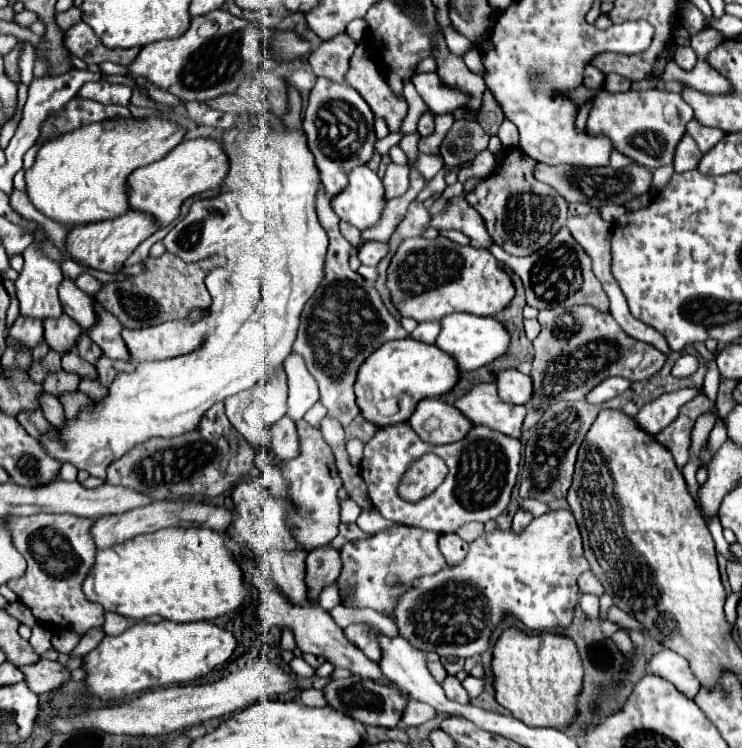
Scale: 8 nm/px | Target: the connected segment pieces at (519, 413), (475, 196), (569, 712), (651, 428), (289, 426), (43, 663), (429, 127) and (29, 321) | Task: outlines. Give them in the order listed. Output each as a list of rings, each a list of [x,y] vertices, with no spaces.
[[[493,383],[475,385],[453,405],[475,425],[497,429],[499,433],[505,433],[509,437],[521,437],[521,425],[527,415],[527,409],[523,405],[499,401],[497,387]]]
[[[509,149],[503,161],[503,169],[479,183],[475,191],[467,195],[471,207],[477,209],[483,217],[493,241],[509,255],[517,257],[529,257],[531,253],[543,249],[543,245],[547,245],[567,221],[565,199],[559,197],[549,185],[535,181],[535,165],[537,161],[527,157],[523,151]]]
[[[507,629],[493,649],[493,673],[495,673],[495,697],[515,719],[531,727],[553,727],[567,729],[577,715],[577,697],[583,689],[583,665],[575,643],[567,637],[553,633],[523,633]]]
[[[677,389],[673,393],[661,395],[653,403],[647,403],[633,419],[637,427],[643,429],[645,433],[657,435],[665,425],[669,425],[677,417],[681,405],[685,405],[689,399],[701,393],[703,393],[701,389]]]
[[[285,415],[283,421],[279,421],[271,429],[271,453],[279,459],[291,459],[299,455],[299,435],[295,429],[295,423]]]
[[[41,659],[35,665],[29,667],[19,667],[25,673],[25,683],[35,689],[37,695],[41,693],[49,693],[59,689],[61,685],[71,681],[71,673],[69,669],[65,669],[61,663],[57,661],[49,661],[49,659]]]
[[[427,111],[423,114],[418,122],[417,130],[418,133],[424,137],[431,135],[434,132],[434,115],[432,112]]]
[[[19,313],[9,329],[9,335],[23,341],[29,347],[35,347],[43,339],[43,325],[41,321],[35,321],[35,317],[23,317]]]

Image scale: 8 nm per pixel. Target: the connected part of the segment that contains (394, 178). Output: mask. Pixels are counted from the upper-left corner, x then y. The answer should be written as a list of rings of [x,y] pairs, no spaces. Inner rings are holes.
[[[389,163],[385,177],[383,177],[383,185],[385,185],[385,197],[387,199],[403,195],[409,189],[409,169],[407,169],[407,165]]]

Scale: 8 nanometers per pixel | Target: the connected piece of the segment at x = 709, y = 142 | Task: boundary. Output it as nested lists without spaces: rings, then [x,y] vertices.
[[[695,119],[687,125],[687,133],[695,139],[695,143],[699,145],[699,149],[701,149],[703,153],[707,153],[713,145],[717,145],[717,143],[725,137],[725,133],[723,133],[723,131],[703,127],[703,125],[699,125]]]

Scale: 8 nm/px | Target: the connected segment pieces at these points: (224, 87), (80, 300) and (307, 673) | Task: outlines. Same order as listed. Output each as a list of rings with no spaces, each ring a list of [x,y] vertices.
[[[217,9],[205,15],[193,17],[187,33],[183,33],[181,37],[163,39],[159,43],[151,43],[143,47],[143,51],[139,53],[135,63],[129,67],[129,71],[131,75],[147,77],[149,81],[153,81],[161,89],[173,93],[175,97],[183,101],[209,101],[225,93],[237,93],[237,89],[245,85],[245,81],[249,81],[251,77],[255,77],[255,73],[259,73],[261,65],[263,65],[263,43],[261,43],[259,25]]]
[[[65,279],[59,287],[59,299],[63,305],[63,313],[77,321],[83,329],[91,329],[97,321],[95,313],[95,299],[83,293],[73,281]]]
[[[295,657],[289,667],[291,667],[291,671],[293,671],[297,677],[305,677],[305,679],[313,679],[313,677],[315,677],[315,669],[309,667],[301,657]]]

